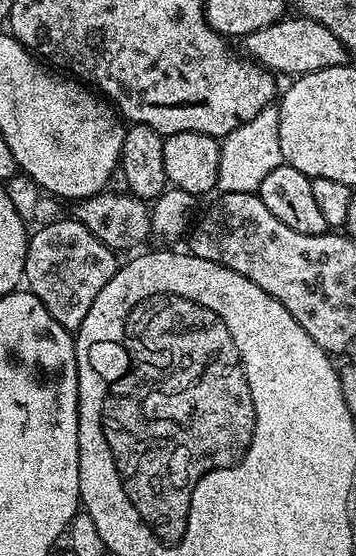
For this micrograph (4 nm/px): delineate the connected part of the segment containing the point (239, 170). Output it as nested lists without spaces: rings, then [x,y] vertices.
[[[272,106],[261,110],[261,114],[245,122],[245,126],[237,126],[237,130],[222,137],[219,149],[221,150],[221,166],[217,166],[218,191],[233,194],[258,193],[261,182],[265,182],[265,177],[283,163],[278,107]]]

